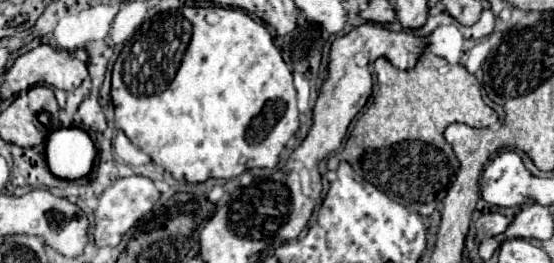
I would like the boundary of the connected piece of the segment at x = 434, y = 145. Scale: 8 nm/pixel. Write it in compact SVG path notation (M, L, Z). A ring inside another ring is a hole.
M429 51L421 55L421 59L411 71L399 71L385 57L379 57L375 61L375 73L381 85L379 95L373 99L373 103L365 109L361 119L355 123L355 129L343 153L329 157L327 167L329 171L337 171L341 161L349 161L367 183L381 189L389 199L409 209L415 209L423 217L429 217L437 209L437 201L441 197L439 191L455 179L455 173L459 169L459 163L451 145L443 139L445 127L451 123L465 123L477 129L493 127L499 117L491 107L483 103L479 81L473 75L469 75L463 65L451 65Z

